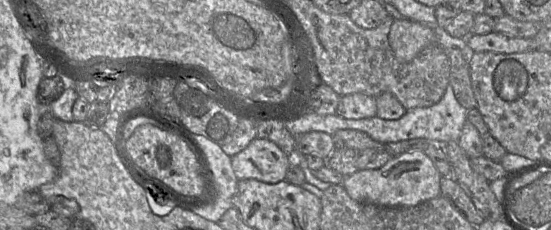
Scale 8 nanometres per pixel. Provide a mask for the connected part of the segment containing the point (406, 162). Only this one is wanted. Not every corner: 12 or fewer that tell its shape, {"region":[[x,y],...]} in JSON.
{"region":[[424,151],[357,170],[342,185],[360,203],[415,206],[441,195]]}

